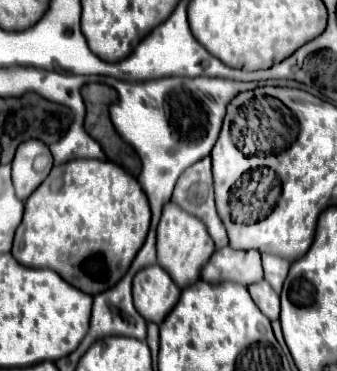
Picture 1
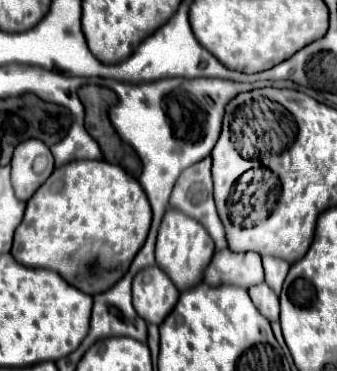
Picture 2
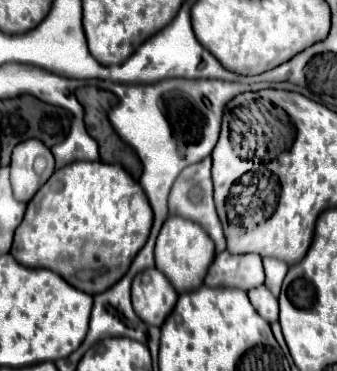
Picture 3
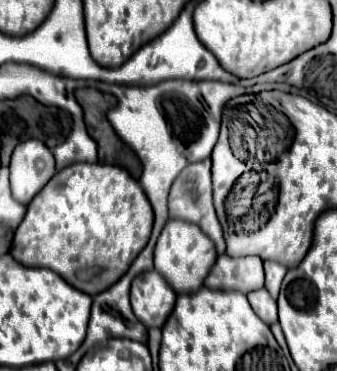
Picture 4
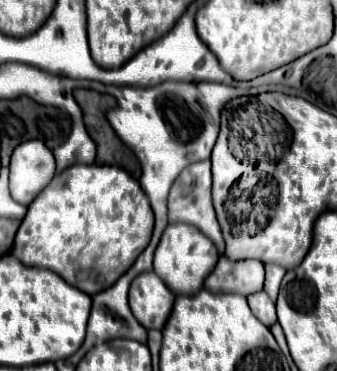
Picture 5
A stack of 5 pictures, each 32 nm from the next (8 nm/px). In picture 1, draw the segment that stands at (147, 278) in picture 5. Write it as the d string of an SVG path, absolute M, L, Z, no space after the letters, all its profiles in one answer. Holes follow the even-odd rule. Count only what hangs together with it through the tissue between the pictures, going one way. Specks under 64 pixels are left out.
M154 264L134 276L132 294L140 316L144 316L146 322L160 324L180 298L180 288L158 264Z

